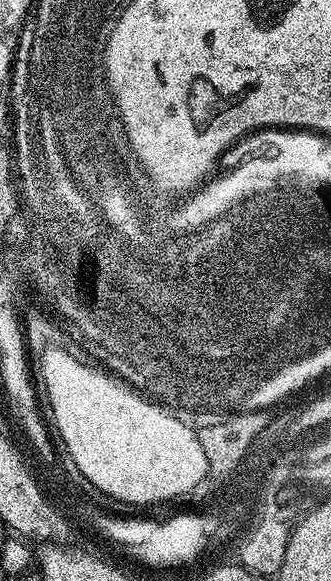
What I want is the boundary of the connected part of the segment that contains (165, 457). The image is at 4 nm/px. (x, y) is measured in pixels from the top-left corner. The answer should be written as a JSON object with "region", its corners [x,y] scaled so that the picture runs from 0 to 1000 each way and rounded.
{"region":[[[187,597],[145,609],[118,628],[115,642],[133,654],[127,668],[139,678],[139,695],[157,707],[157,723],[169,726],[187,756],[199,756],[199,769],[224,797],[236,797],[236,811],[260,818],[266,830],[311,842],[323,855],[381,859],[390,869],[450,873],[508,849],[535,849],[553,857],[565,835],[583,835],[601,843],[598,811],[616,809],[616,780],[598,778],[589,756],[562,738],[502,723],[511,706],[426,680],[372,654],[299,633],[275,635],[239,618],[245,616],[227,606]]]}

